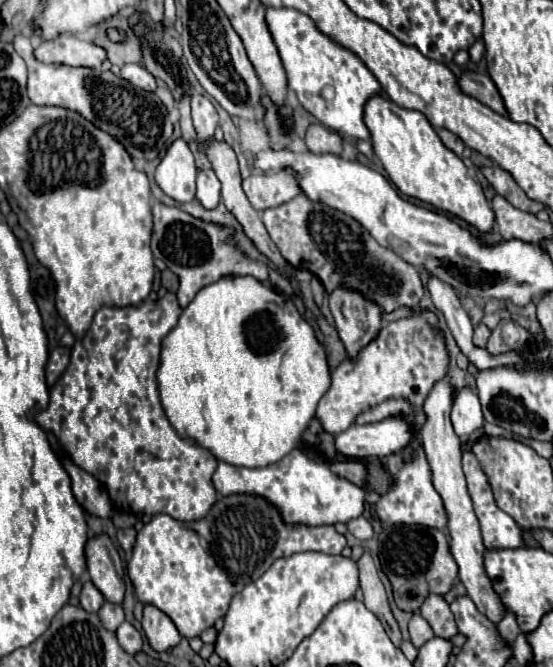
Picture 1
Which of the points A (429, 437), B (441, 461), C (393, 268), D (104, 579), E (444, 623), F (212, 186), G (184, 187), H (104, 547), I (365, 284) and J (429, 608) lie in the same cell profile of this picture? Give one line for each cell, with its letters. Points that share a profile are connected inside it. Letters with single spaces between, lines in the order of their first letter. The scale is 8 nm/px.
A B
C I
D H
E J
F
G

